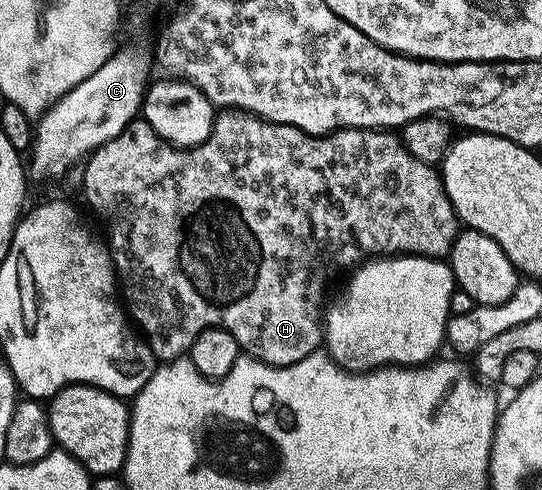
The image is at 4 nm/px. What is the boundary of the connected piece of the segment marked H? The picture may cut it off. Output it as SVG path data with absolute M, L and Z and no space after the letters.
M224 110L212 121L212 132L201 144L177 148L162 139L146 121L137 118L110 142L87 157L84 168L84 196L88 204L108 223L107 243L116 265L119 287L126 311L145 340L152 345L157 361L181 359L192 347L194 338L207 328L224 328L238 342L241 353L274 366L290 366L324 344L326 303L324 291L339 272L355 269L365 258L383 258L397 254L444 258L451 253L462 225L444 189L441 173L433 165L410 154L395 131L378 128L341 128L327 136L311 136L289 124L275 124L241 110Z

